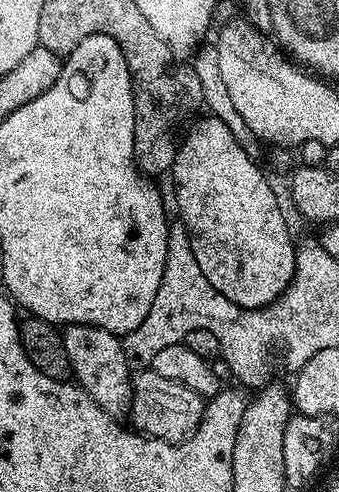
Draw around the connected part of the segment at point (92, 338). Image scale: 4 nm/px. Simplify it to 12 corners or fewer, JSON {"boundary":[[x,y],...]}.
{"boundary":[[84,324],[61,331],[73,381],[116,420],[130,412],[122,338]]}

